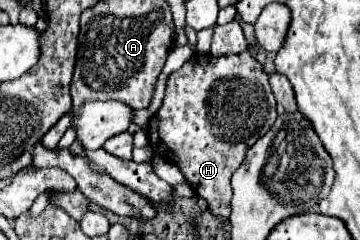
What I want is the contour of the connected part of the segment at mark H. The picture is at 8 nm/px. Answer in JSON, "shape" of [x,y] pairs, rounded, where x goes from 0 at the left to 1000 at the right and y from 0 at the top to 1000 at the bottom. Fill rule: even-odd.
{"shape":[[[694,217],[650,233],[578,233],[528,242],[500,292],[478,300],[461,358],[461,400],[450,442],[411,508],[411,600],[439,650],[461,650],[478,683],[500,700],[544,817],[578,842],[589,892],[633,908],[639,900],[639,733],[672,683],[683,625],[733,567],[767,500],[767,417],[744,350],[733,283],[700,242]]]}

